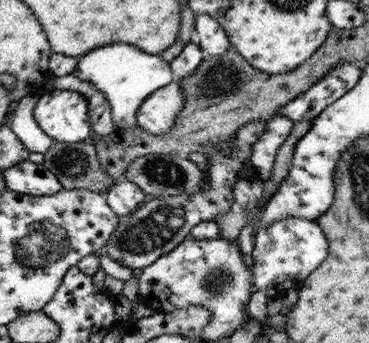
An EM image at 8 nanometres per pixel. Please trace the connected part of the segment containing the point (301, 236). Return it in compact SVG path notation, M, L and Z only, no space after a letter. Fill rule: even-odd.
M294 216L260 228L252 238L255 242L252 252L253 284L270 299L283 298L290 289L300 287L306 277L322 264L322 260L326 260L329 252L328 239L317 222Z

